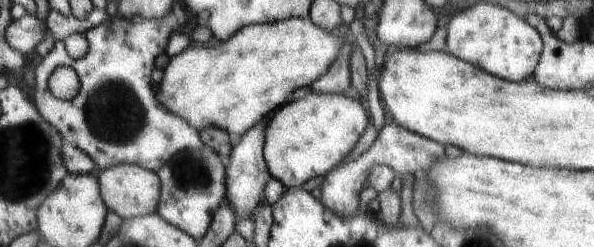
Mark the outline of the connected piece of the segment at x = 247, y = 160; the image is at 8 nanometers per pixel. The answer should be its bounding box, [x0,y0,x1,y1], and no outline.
[225,120,270,222]

